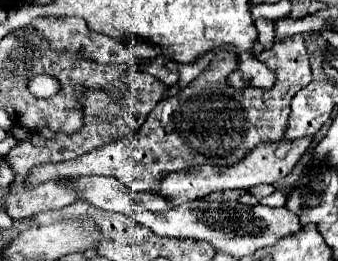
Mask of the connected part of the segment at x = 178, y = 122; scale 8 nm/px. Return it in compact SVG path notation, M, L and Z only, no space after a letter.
M299 34L277 42L269 52L265 50L263 54L257 54L257 60L265 62L277 76L271 90L235 90L225 84L225 76L239 66L239 60L229 50L215 52L211 64L193 82L179 90L179 94L161 100L147 116L145 124L131 138L101 146L75 160L33 166L27 184L37 186L57 178L97 174L117 178L131 192L147 192L157 188L159 180L173 170L185 170L205 162L213 166L235 166L257 144L273 144L281 140L291 112L291 98L311 82L311 66L303 40L305 36Z

